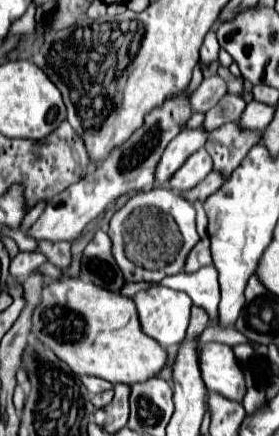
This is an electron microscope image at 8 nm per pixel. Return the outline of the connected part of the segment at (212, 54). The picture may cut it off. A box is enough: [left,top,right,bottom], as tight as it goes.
[200,30,220,64]

